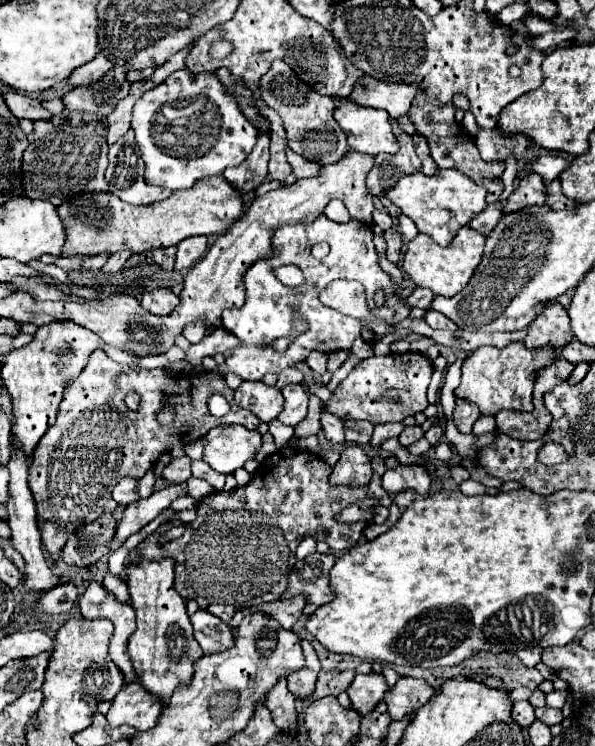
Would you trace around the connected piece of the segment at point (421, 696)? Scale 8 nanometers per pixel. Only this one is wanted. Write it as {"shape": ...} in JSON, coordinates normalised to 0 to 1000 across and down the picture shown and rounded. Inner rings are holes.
{"shape":[[[672,906],[669,914],[645,930],[645,941],[652,944],[659,965],[672,965],[682,957],[696,957],[706,946],[713,946],[729,933],[729,928],[733,925],[713,912]]]}

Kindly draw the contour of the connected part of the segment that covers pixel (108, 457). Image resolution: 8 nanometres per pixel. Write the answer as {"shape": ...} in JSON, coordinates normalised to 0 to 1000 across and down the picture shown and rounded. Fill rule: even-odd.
{"shape":[[[158,469],[138,501],[111,520],[94,568],[71,584],[54,609],[47,651],[61,673],[71,729],[84,748],[101,748],[121,713],[195,684],[198,676],[188,670],[185,660],[205,641],[235,643],[245,630],[262,622],[269,609],[286,606],[299,592],[326,592],[363,568],[407,568],[417,576],[430,576],[437,568],[430,558],[393,539],[393,523],[380,517],[370,499],[319,496],[282,509],[276,493],[247,496],[205,491],[175,469]],[[218,525],[235,531],[235,547],[229,552],[215,550],[208,542]],[[356,528],[376,531],[390,544],[380,558],[360,560],[350,552],[346,539]],[[279,539],[296,547],[296,568],[276,574],[262,563],[262,552],[269,552]]]}

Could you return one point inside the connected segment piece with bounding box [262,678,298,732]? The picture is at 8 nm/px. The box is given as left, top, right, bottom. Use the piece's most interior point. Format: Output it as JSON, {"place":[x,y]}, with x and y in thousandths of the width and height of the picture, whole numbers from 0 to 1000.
{"place":[471,941]}

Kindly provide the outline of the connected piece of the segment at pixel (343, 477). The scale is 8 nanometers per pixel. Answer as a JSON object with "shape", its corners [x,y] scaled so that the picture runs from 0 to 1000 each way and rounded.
{"shape":[[[588,595],[578,598],[571,617],[565,619],[558,635],[555,635],[555,649],[558,651],[608,651],[618,649],[625,641],[625,627],[622,627],[622,614],[608,603],[608,598]]]}

